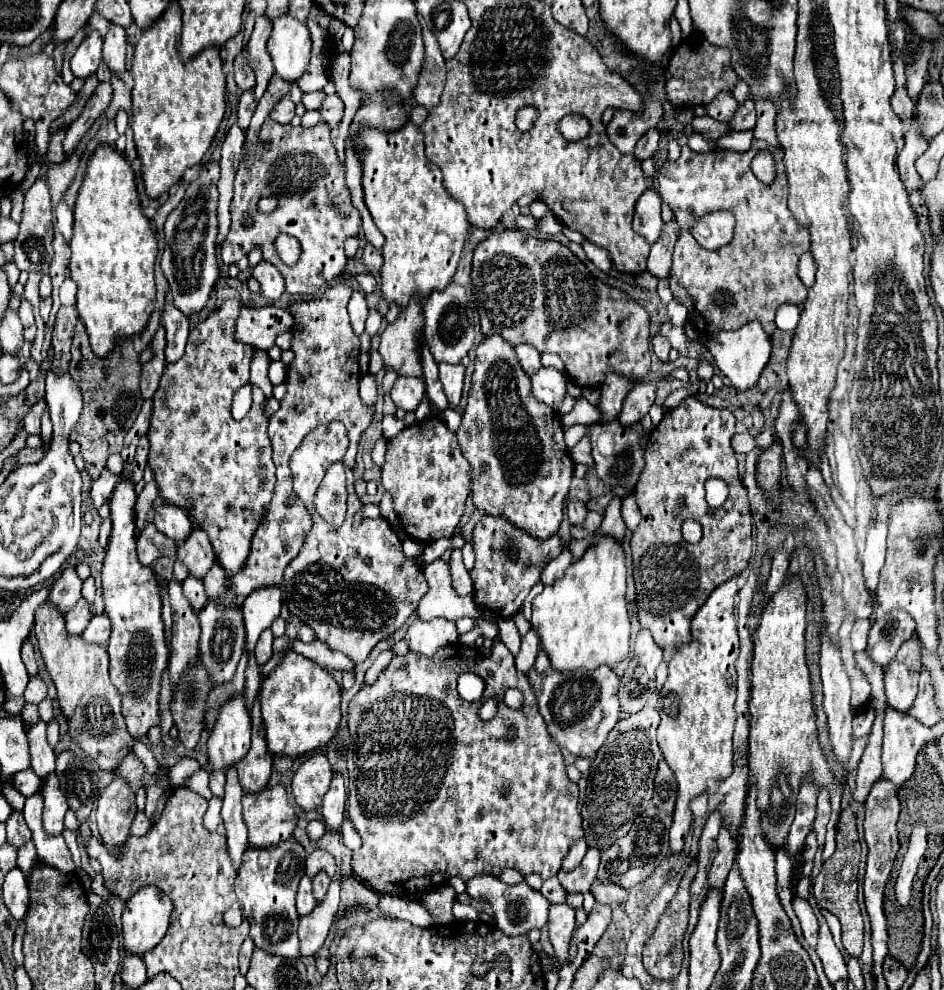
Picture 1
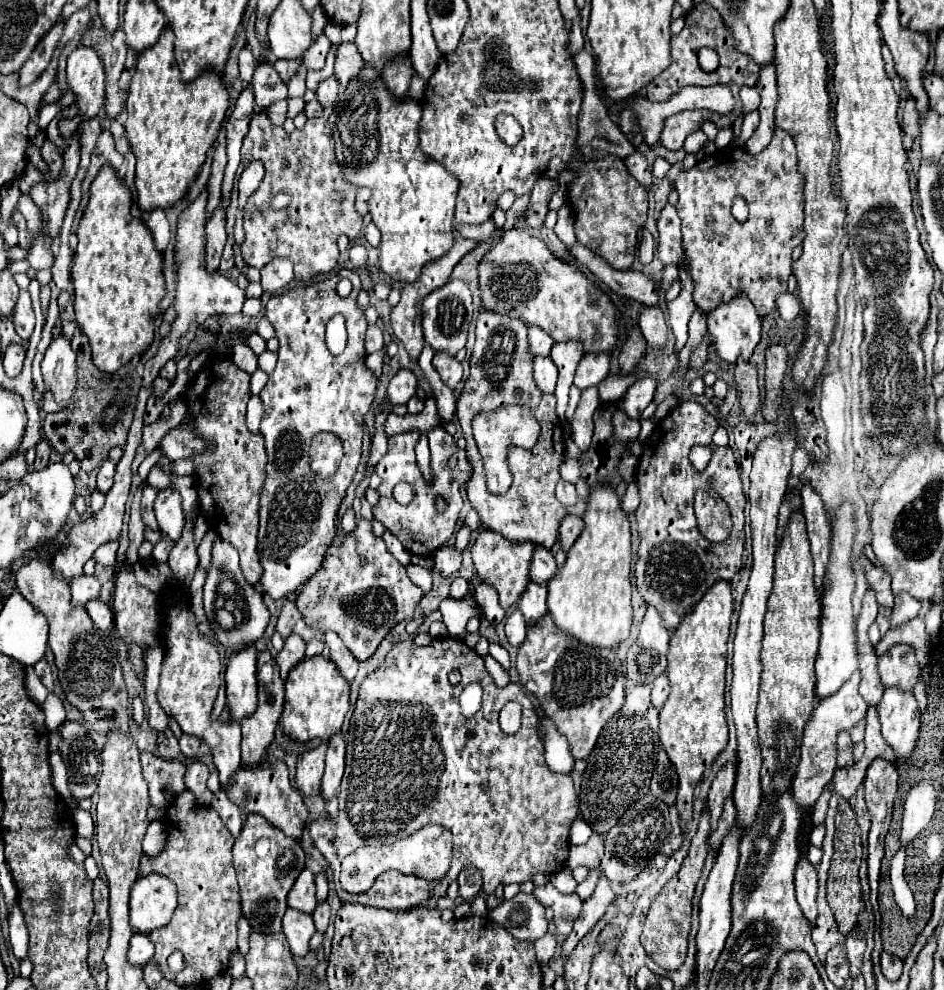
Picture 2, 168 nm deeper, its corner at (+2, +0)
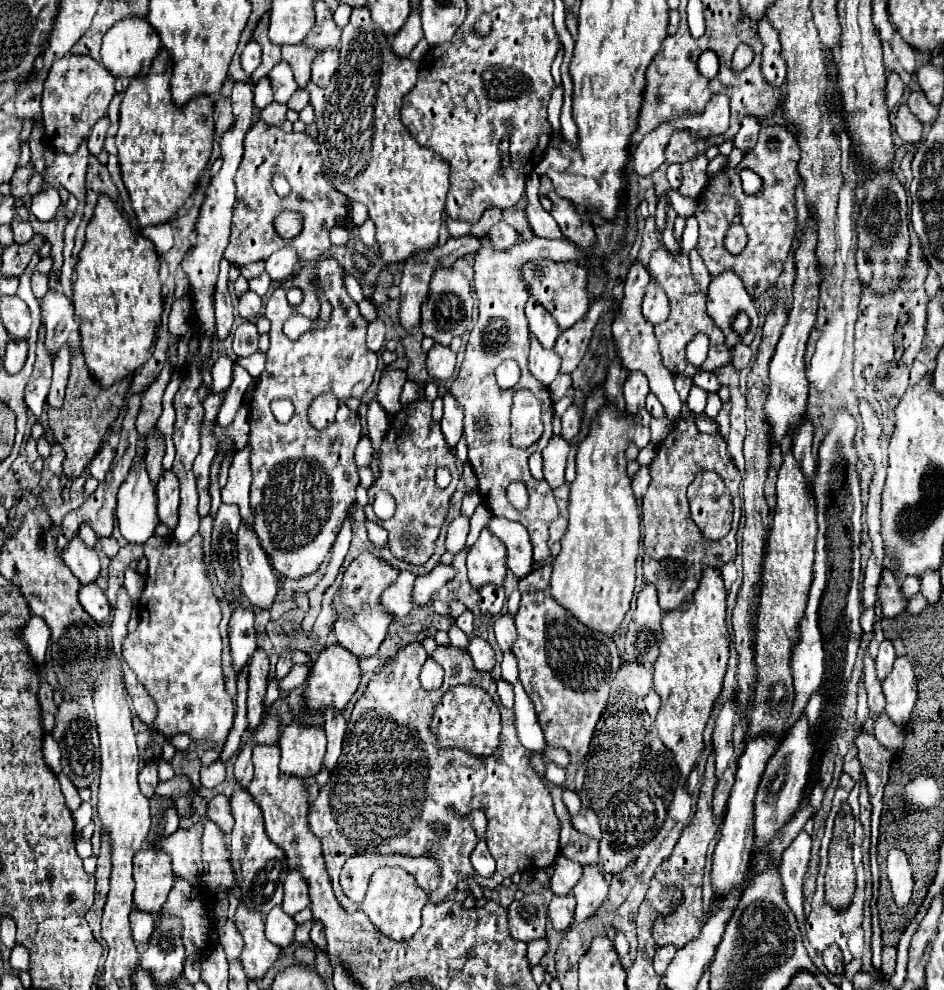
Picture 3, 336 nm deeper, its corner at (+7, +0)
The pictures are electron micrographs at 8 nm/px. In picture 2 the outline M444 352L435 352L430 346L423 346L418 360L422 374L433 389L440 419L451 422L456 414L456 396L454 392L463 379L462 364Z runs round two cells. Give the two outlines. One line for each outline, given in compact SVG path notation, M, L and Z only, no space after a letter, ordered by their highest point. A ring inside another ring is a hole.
M423 346L418 360L418 366L422 374L428 380L428 384L433 389L434 399L437 404L440 419L443 422L451 422L456 414L456 396L452 389L449 389L447 384L441 380L441 377L433 366L433 356L435 355L430 346Z
M436 352L433 356L433 366L437 369L441 380L447 384L449 389L453 392L460 387L460 381L463 379L463 367L462 364L444 352Z

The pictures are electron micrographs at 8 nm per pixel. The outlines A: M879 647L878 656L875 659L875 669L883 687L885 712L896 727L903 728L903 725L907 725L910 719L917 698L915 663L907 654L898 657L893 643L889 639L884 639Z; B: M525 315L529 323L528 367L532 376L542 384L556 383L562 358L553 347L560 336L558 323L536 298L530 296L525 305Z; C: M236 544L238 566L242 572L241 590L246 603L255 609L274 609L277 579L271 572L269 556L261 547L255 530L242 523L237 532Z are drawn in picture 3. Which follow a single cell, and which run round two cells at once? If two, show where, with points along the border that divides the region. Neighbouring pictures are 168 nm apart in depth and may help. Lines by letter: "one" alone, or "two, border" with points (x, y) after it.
A: two, border (896, 655), (891, 669), (881, 682)
B: two, border (531, 335), (543, 346), (552, 349)
C: one

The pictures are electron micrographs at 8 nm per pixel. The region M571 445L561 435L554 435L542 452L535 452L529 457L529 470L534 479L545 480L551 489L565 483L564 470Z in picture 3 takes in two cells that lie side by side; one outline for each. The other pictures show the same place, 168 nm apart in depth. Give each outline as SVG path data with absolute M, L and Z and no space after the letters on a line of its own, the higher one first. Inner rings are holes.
M554 435L541 452L543 459L544 480L551 489L556 489L565 483L564 470L571 445L561 435Z
M541 452L532 453L529 457L529 470L534 479L537 479L538 481L544 480L543 459Z

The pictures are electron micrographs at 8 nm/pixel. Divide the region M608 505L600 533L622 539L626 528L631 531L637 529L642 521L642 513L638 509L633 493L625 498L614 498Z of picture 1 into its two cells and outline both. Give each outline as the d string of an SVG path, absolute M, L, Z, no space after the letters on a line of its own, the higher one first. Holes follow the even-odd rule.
M634 494L622 498L621 514L626 524L626 528L633 531L637 529L642 521L642 513L638 509Z
M614 498L608 505L603 516L600 533L622 539L626 531L626 524L621 514L622 498Z

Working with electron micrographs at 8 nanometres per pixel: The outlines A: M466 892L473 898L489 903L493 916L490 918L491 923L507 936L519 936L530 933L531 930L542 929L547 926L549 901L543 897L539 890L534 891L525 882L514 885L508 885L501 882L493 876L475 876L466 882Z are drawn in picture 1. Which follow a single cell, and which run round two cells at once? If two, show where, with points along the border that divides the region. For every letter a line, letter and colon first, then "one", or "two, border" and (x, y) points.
A: one

